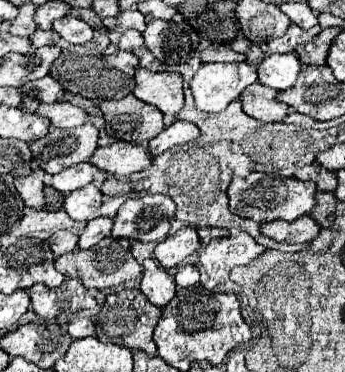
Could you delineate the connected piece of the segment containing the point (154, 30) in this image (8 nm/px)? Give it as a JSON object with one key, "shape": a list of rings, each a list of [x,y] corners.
{"shape":[[[149,19],[143,37],[145,47],[165,65],[187,63],[199,47],[199,35],[187,21]]]}

